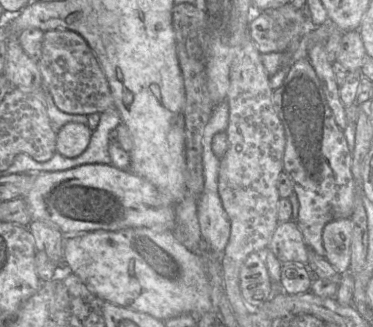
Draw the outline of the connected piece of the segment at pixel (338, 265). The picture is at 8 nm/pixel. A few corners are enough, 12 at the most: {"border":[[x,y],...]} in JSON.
{"border":[[328,222],[325,257],[340,274],[350,265],[353,223]]}

